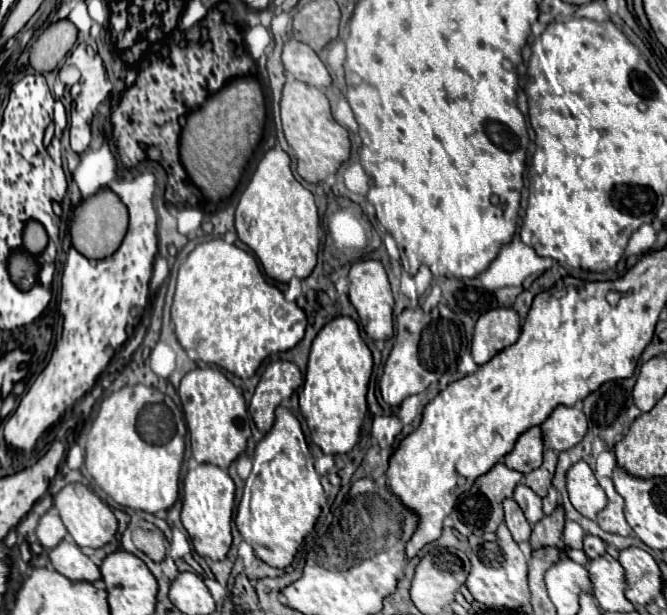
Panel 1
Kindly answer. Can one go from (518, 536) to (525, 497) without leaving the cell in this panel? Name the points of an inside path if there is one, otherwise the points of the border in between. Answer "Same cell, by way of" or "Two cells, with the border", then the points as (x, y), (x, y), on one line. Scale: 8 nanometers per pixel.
Two cells, with the border (512, 499), (521, 507), (527, 522), (532, 527)

